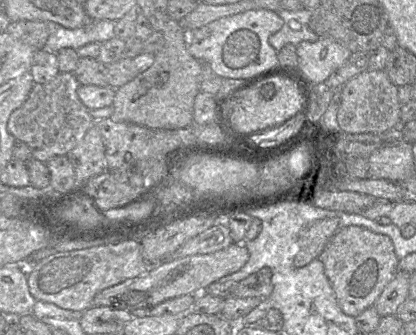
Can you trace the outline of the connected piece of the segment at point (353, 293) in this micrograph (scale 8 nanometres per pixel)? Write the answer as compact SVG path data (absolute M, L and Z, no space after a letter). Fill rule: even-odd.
M359 226L339 229L320 255L325 273L333 287L339 305L345 314L356 318L373 306L385 287L400 271L392 240Z

